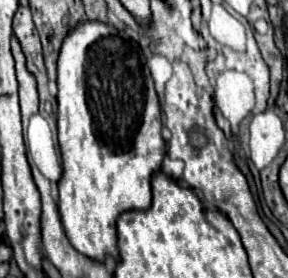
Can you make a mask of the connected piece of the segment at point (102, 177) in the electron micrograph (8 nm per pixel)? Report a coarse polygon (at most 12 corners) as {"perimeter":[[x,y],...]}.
{"perimeter":[[76,25],[58,57],[58,211],[120,259],[166,155],[140,47]]}

